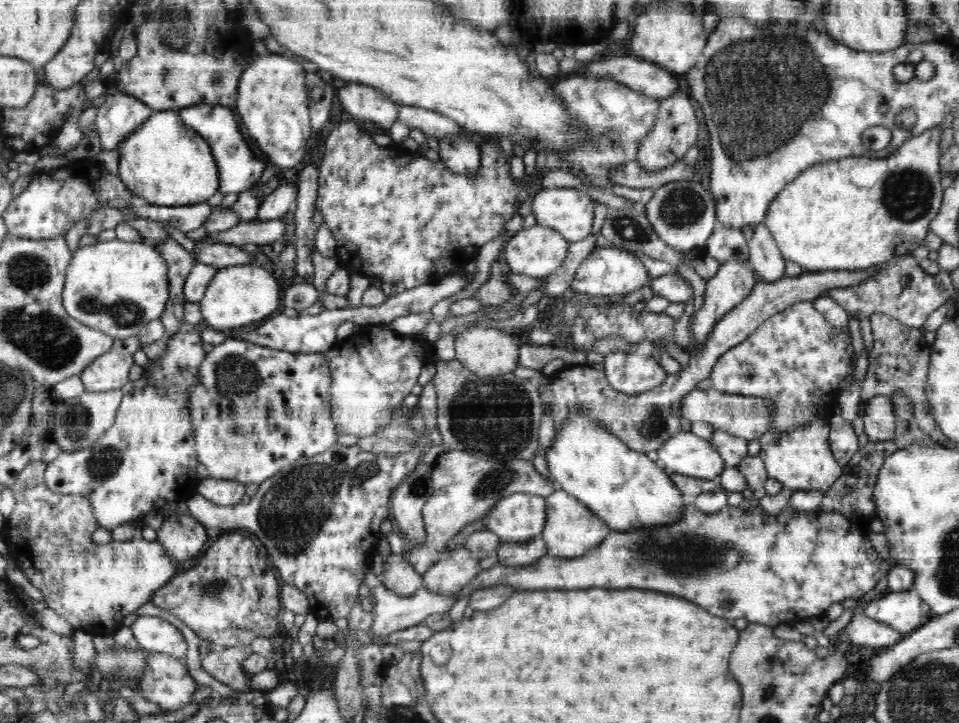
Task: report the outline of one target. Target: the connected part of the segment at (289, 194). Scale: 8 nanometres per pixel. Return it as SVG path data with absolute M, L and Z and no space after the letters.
M296 178L287 179L283 184L274 184L260 203L257 216L254 220L276 220L286 216L290 204L297 200Z

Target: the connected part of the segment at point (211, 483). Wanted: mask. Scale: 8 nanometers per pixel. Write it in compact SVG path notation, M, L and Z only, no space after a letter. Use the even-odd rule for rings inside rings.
M207 477L200 481L198 494L220 506L235 505L242 500L246 485L225 479Z

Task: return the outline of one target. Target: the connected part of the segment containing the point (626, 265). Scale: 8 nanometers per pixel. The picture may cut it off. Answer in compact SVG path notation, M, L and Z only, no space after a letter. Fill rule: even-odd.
M593 247L578 265L571 288L579 293L610 296L613 294L633 293L644 286L650 286L652 278L646 266L630 251L618 247Z

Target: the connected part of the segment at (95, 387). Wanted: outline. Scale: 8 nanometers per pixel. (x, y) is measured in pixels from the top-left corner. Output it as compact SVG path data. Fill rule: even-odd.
M138 335L114 339L114 346L81 373L85 390L100 393L121 389L129 382L130 368L135 364L134 353L141 348Z

